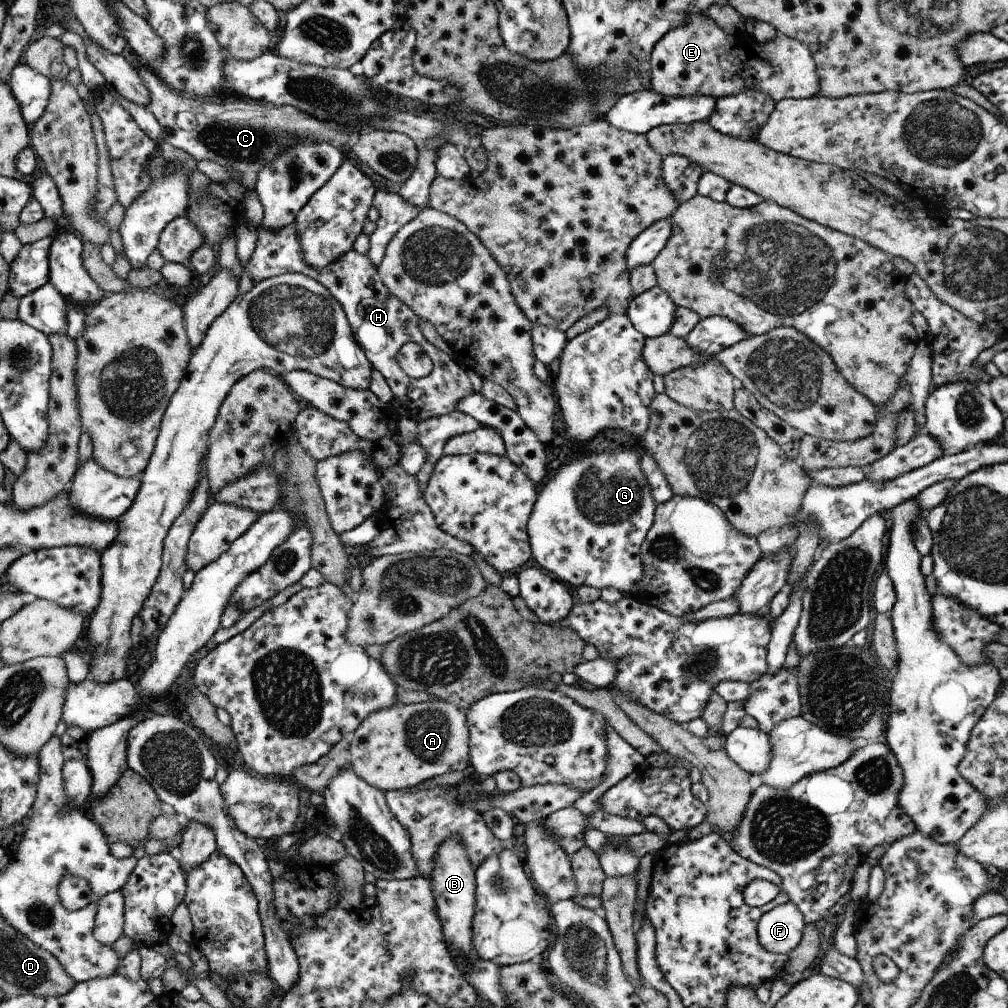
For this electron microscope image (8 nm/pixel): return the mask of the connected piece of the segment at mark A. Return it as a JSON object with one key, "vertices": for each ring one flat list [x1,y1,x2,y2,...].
{"vertices":[[442,700,402,706,395,703,390,708,370,714,349,737,350,764,368,784,384,792,406,790,447,772,464,770,470,765,470,732,466,720,464,709]]}

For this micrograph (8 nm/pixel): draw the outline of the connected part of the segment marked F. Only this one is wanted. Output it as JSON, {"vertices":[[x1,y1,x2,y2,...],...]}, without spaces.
{"vertices":[[788,900,760,917,757,924,758,940,768,952,789,954,800,944,805,926,804,914]]}

